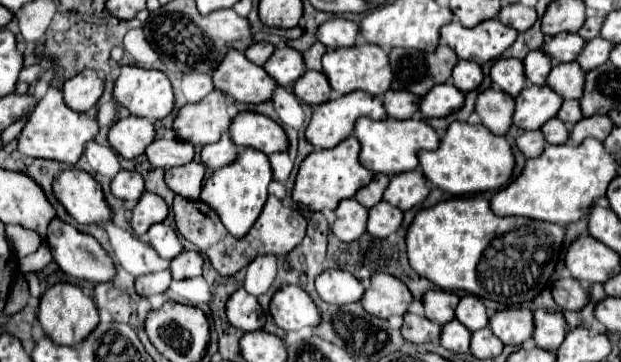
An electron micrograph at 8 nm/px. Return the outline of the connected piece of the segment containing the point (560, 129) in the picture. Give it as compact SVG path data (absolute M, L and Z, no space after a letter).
M556 117L550 119L550 121L546 121L546 123L540 127L540 131L542 131L544 139L546 139L548 143L552 143L552 145L562 145L562 143L568 141L568 129L566 129L566 125L564 125L562 121L558 121Z

